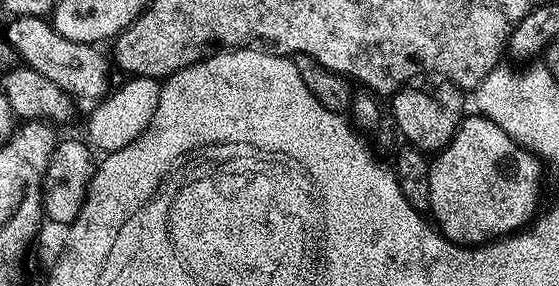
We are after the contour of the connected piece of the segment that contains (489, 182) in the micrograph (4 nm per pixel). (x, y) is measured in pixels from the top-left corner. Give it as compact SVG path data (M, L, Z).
M469 114L462 119L447 147L432 157L429 166L431 198L429 208L436 227L456 244L487 244L499 236L508 236L528 225L538 215L537 199L541 196L542 161L526 148L520 148L495 122L485 116Z

